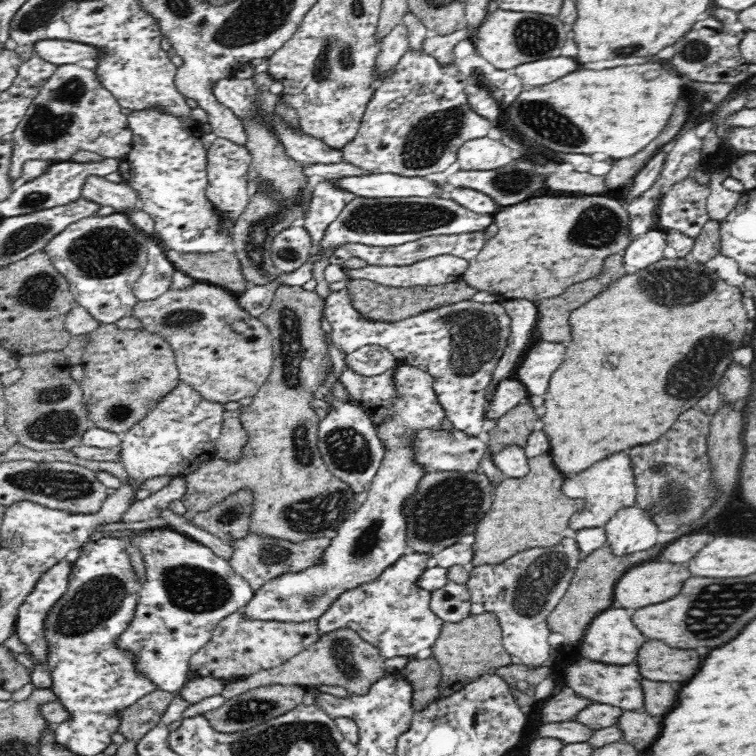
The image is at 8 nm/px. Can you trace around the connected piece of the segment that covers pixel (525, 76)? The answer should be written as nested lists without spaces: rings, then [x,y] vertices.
[[[560,55],[520,64],[513,69],[513,72],[522,79],[522,84],[531,84],[536,87],[554,82],[580,68],[582,66],[575,58]]]

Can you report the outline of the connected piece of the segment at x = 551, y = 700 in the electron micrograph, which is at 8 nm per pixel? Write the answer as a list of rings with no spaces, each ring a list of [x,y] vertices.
[[[563,691],[556,695],[552,694],[541,708],[541,720],[552,723],[575,719],[576,714],[590,703],[590,699],[574,692]]]

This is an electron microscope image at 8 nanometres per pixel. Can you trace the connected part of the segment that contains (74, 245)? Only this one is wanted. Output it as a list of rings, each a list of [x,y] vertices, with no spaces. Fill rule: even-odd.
[[[115,212],[69,224],[46,243],[43,251],[66,277],[75,304],[84,307],[94,320],[112,324],[130,314],[138,302],[133,286],[148,263],[147,242],[127,214]]]

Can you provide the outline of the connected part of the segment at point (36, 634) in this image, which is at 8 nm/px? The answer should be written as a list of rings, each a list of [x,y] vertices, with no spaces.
[[[62,560],[54,566],[50,566],[50,570],[47,570],[46,574],[42,574],[42,578],[36,582],[36,586],[32,588],[32,592],[26,596],[26,601],[19,608],[18,619],[16,622],[16,635],[32,652],[32,657],[37,661],[33,661],[35,669],[31,674],[31,682],[38,689],[48,689],[52,684],[52,677],[50,677],[50,665],[47,661],[47,646],[46,643],[46,616],[50,614],[54,604],[58,602],[58,599],[67,591],[69,587],[69,578],[71,570],[73,569],[73,563]]]

